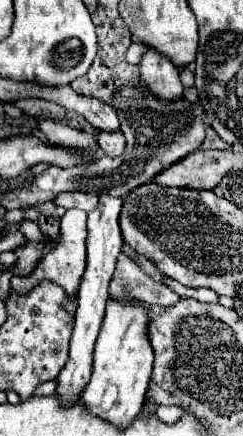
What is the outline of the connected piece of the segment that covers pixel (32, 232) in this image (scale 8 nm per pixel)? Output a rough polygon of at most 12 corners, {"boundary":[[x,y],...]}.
{"boundary":[[29,219],[19,221],[27,241],[49,241],[39,231],[37,223]]}

